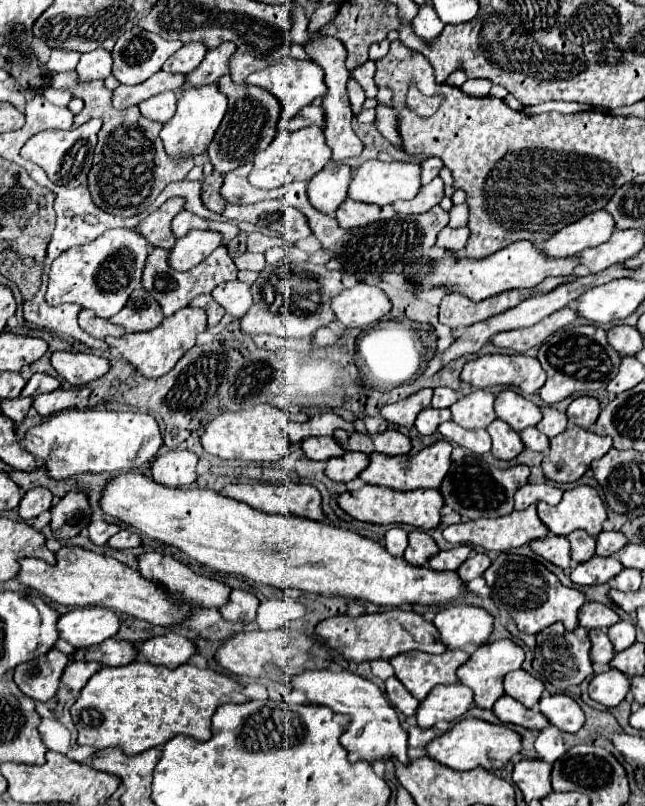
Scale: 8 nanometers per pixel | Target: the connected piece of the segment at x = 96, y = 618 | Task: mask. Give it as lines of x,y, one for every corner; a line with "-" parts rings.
76,608
58,620
60,638
76,648
88,648
120,630
118,616
108,608

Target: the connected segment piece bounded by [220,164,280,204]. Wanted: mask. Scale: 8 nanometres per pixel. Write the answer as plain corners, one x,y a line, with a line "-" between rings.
244,164
244,166
224,174
224,184
220,188
220,196
228,204
256,204
260,200
280,198
280,188
278,190
260,190
260,188
254,188
248,182
248,172
250,170
252,170
252,164

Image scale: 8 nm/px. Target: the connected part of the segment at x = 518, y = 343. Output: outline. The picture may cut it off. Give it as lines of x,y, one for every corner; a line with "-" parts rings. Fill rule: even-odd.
566,306
558,312
554,312
552,316
540,320
538,324
530,326
530,328
520,328
520,330
510,330
510,332
500,332
496,334
490,342
494,346
500,346
500,348
510,348
510,350
530,350
534,346
540,346
546,342
546,338
550,334
554,334
556,330
572,324
576,320
576,312

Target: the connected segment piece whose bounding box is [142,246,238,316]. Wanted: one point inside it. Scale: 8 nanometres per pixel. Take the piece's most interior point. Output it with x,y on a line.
173,290

